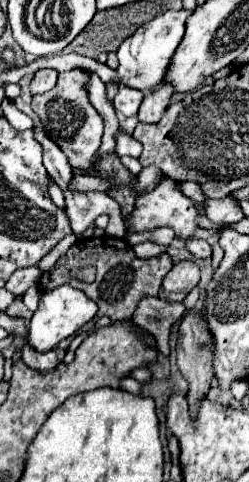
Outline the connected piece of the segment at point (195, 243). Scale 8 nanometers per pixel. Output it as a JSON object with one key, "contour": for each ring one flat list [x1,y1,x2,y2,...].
{"contour":[[188,239,186,247,194,257,210,257,212,255,212,247,202,239]]}

